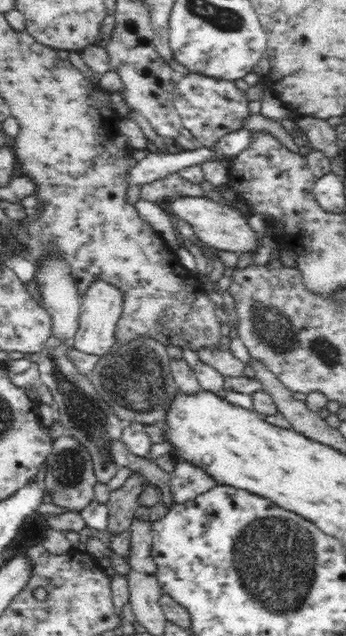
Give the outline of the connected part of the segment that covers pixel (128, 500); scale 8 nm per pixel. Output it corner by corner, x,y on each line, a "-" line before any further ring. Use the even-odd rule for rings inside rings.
139,473
132,474
126,484
110,494
105,506
108,508
106,531
110,537
128,531
134,520
134,513
139,507
139,497
148,484

